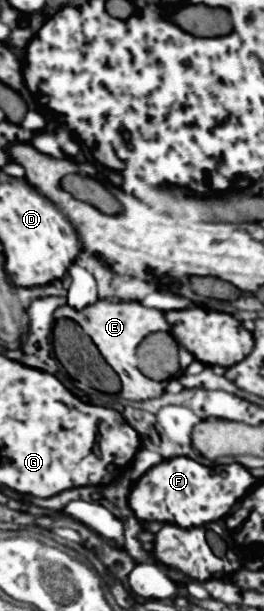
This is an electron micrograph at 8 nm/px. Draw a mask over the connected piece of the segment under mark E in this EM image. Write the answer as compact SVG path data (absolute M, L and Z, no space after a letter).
M111 298L111 300L97 300L95 304L91 304L83 310L75 310L75 308L65 304L59 310L55 310L55 318L71 318L77 324L81 324L81 328L91 336L91 340L97 344L103 358L109 362L109 366L121 378L121 384L123 384L121 394L119 394L121 398L125 398L125 400L149 400L149 398L157 398L163 394L165 382L155 382L155 380L143 376L141 370L137 368L137 356L135 356L139 342L147 334L159 332L159 330L171 330L169 322L165 320L165 314L161 310L147 308L141 302L127 302L127 300Z

